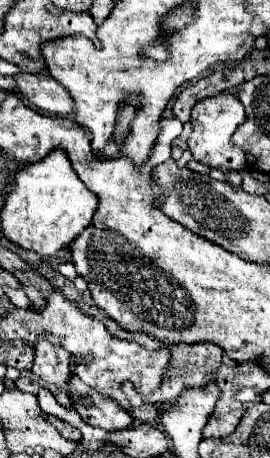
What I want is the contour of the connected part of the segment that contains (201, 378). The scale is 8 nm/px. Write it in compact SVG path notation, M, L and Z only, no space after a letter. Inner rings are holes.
M172 344L172 370L168 372L168 380L162 382L162 386L152 394L152 398L144 398L140 394L134 392L134 388L130 384L124 384L124 392L126 392L126 398L130 400L132 406L142 406L144 402L168 402L168 400L174 400L176 396L180 396L180 392L186 388L186 386L206 386L210 382L210 374L216 374L220 364L222 364L222 356L224 356L224 350L216 344Z

